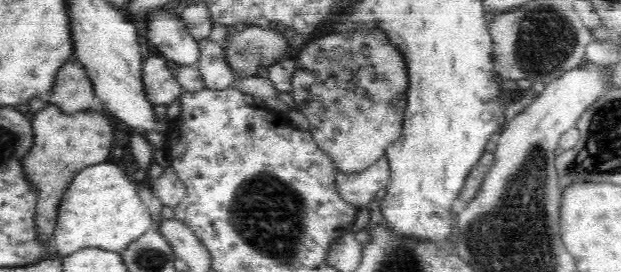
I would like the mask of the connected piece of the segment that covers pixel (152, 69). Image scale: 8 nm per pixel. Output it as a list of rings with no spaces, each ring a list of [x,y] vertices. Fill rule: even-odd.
[[[161,53],[150,54],[142,65],[142,80],[151,105],[170,105],[184,92],[178,81],[171,79]]]

